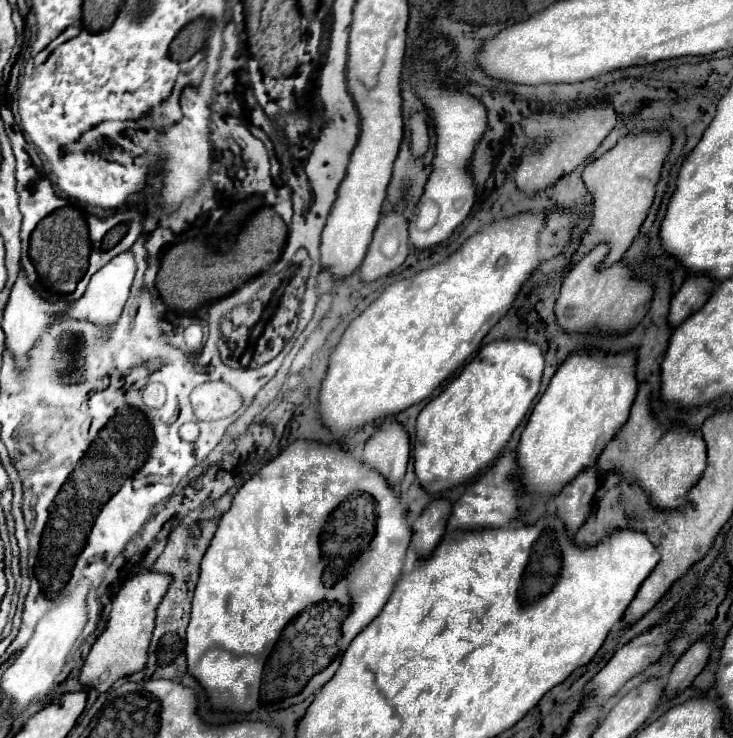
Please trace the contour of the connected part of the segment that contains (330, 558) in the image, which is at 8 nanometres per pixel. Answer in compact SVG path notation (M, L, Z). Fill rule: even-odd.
M296 441L276 459L266 463L250 481L242 485L230 511L222 515L218 531L202 559L202 571L192 599L190 623L186 629L186 663L188 673L208 693L210 705L216 709L242 713L256 709L264 665L276 637L280 635L280 629L284 629L301 611L309 611L313 605L335 601L350 606L350 613L341 626L340 638L340 649L347 649L354 637L382 611L384 603L394 591L394 585L400 579L400 569L404 567L410 537L412 531L406 523L406 509L400 505L400 495L390 489L384 477L376 475L338 445L326 447L314 441ZM338 505L352 509L352 513L332 517L332 511Z

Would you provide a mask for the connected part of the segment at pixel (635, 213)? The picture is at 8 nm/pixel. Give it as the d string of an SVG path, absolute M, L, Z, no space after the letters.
M640 133L622 137L614 149L604 153L600 159L592 161L584 167L582 179L586 191L592 195L592 215L590 225L582 233L582 243L570 259L568 267L578 263L586 253L590 253L596 245L606 243L610 253L600 263L600 269L614 265L622 259L624 251L632 245L640 225L646 219L646 211L652 205L656 183L660 179L660 169L670 151L670 135L668 133Z

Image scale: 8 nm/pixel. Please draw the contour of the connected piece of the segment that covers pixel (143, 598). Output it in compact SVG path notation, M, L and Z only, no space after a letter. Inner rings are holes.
M140 571L134 579L130 579L122 585L122 589L118 591L118 595L112 603L108 625L98 635L96 643L92 645L90 655L86 657L82 671L80 671L80 683L84 687L94 687L98 693L104 693L118 679L144 669L150 637L154 631L156 607L162 601L162 597L166 595L168 585L170 585L170 577L162 575L162 573L154 573L154 571Z

